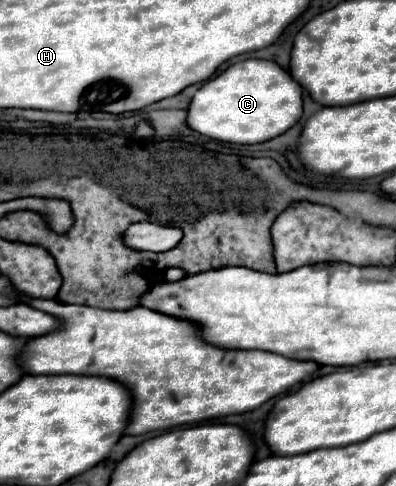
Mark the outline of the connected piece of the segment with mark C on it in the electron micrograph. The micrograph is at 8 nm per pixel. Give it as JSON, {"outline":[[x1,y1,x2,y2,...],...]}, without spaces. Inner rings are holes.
{"outline":[[241,60,195,92,187,124,199,134,221,142,261,144,287,132,299,122,301,114,303,88,285,68,271,60]]}

